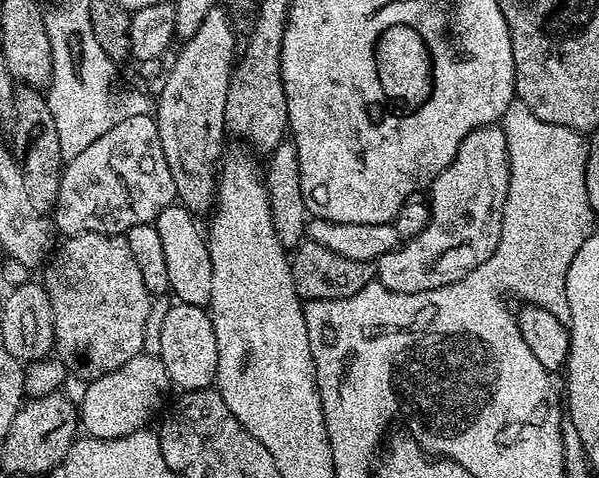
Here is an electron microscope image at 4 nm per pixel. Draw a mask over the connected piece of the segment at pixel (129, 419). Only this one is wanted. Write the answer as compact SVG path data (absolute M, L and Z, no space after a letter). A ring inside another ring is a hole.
M140 354L112 373L91 380L78 399L79 424L93 439L114 440L141 430L162 405L172 384L159 356Z

